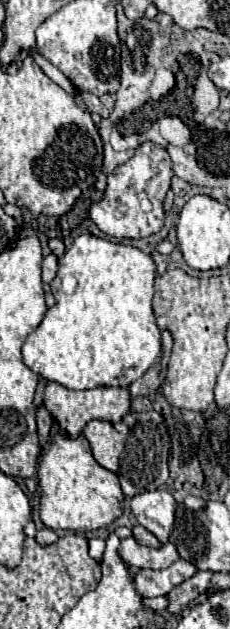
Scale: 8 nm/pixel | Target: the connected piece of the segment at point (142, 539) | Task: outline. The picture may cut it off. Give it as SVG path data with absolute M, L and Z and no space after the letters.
M135 526L135 528L133 528L133 538L135 538L139 544L151 546L151 548L161 548L161 542L159 542L151 532L147 532L143 526Z

